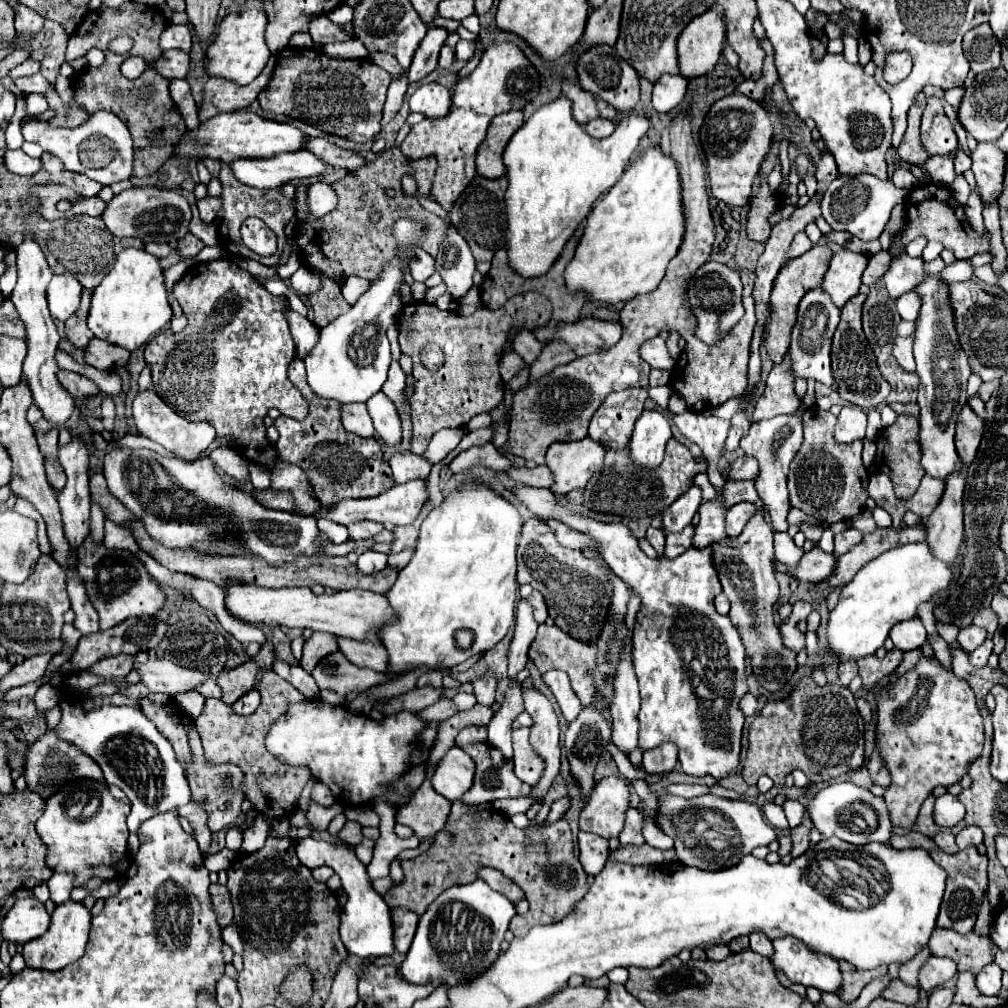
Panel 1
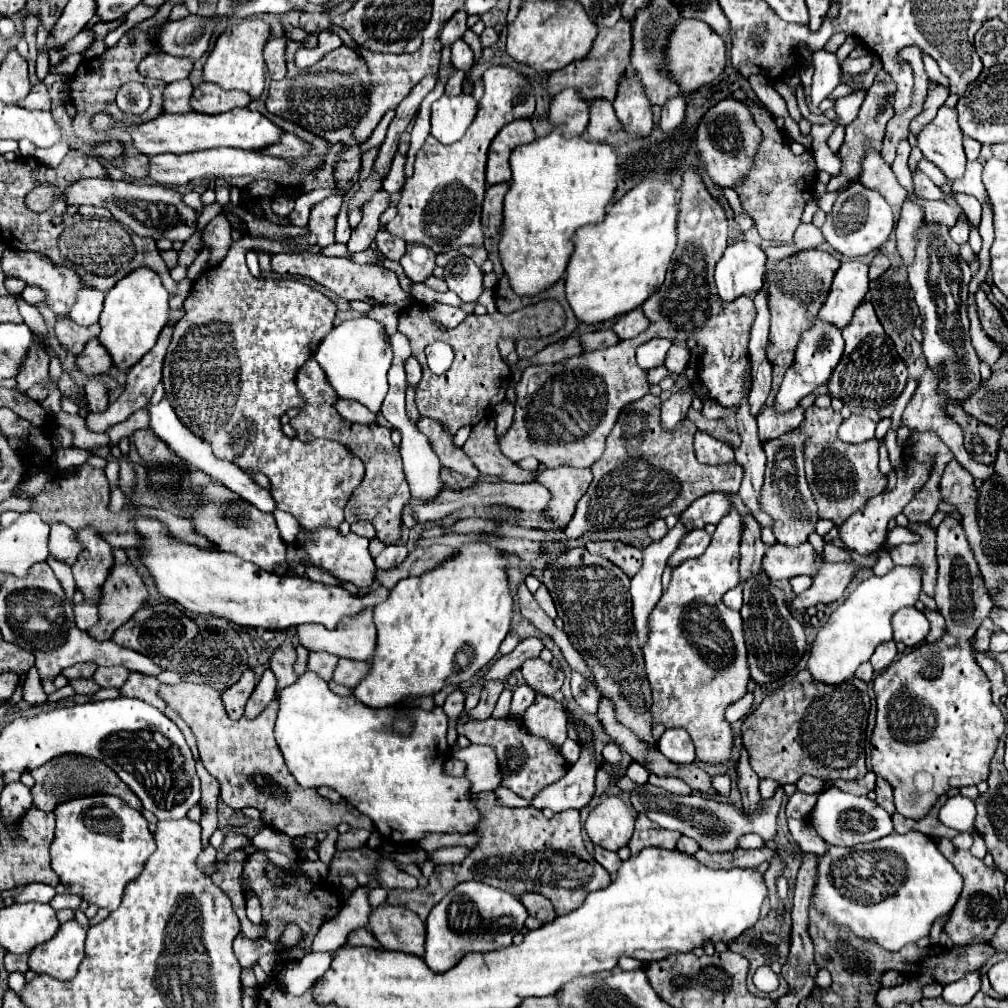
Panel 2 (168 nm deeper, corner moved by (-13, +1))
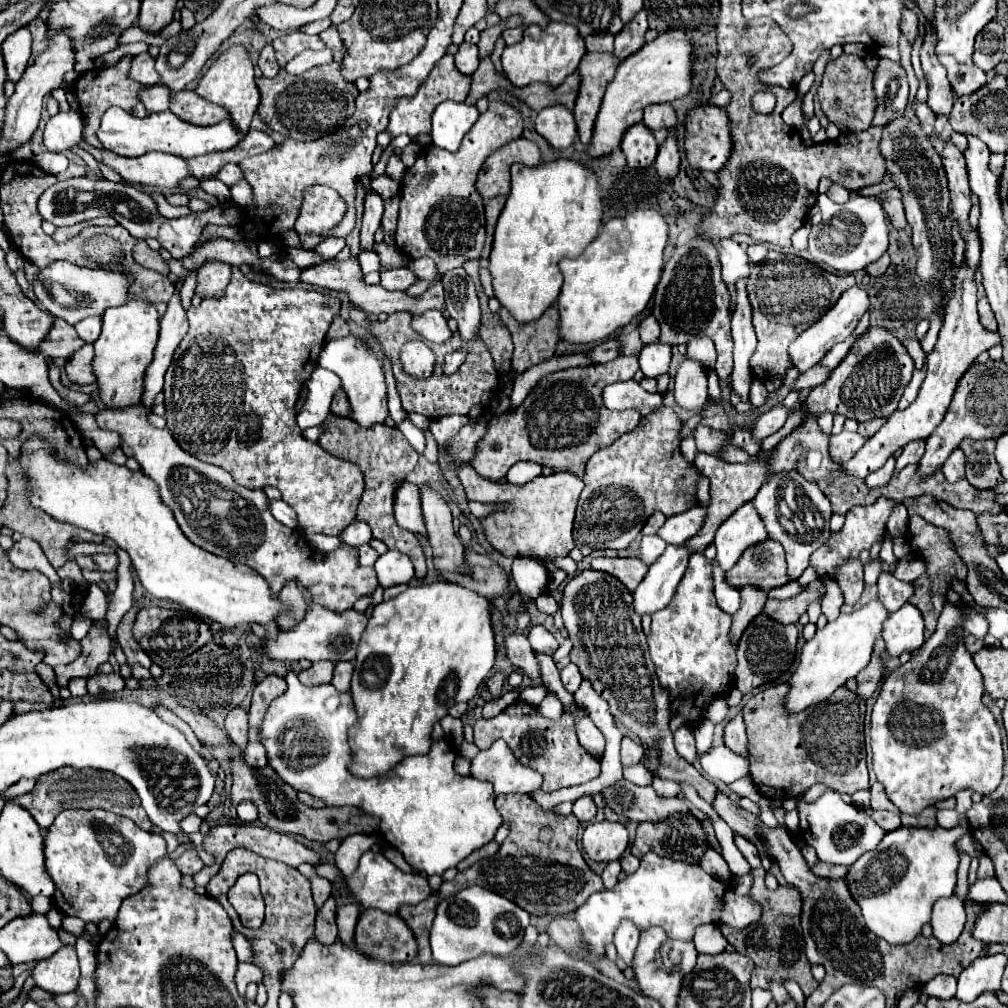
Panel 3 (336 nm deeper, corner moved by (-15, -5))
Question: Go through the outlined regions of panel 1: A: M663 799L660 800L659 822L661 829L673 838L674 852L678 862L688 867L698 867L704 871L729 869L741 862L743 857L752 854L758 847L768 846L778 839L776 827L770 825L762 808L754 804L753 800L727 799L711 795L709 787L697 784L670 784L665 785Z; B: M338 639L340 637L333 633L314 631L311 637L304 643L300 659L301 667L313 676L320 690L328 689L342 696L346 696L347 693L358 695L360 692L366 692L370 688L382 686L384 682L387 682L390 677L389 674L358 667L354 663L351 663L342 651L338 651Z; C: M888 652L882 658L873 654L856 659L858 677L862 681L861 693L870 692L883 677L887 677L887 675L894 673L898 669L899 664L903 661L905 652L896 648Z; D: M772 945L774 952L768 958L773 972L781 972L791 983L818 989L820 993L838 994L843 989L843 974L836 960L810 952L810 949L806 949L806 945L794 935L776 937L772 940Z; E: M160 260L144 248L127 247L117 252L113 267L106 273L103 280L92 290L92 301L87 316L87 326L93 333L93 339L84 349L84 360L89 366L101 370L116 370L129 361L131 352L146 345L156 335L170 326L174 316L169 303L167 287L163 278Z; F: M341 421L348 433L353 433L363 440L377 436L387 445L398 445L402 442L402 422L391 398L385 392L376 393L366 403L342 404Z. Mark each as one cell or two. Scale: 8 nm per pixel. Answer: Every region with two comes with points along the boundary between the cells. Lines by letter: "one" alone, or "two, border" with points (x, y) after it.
A: two, border (665, 793), (675, 794), (684, 798), (709, 794)
B: two, border (337, 651), (325, 655), (314, 666), (311, 673)
C: one
D: one
E: two, border (93, 336), (119, 344), (131, 351)
F: two, border (366, 403), (365, 406), (376, 435)

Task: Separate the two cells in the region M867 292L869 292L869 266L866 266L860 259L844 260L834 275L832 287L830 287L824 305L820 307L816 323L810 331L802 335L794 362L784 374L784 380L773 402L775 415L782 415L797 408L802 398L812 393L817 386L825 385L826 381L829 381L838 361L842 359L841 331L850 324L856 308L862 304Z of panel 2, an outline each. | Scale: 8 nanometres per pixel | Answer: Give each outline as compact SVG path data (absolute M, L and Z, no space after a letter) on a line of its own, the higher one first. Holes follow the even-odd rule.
M860 259L844 260L834 275L832 287L817 319L843 330L869 292L869 266Z
M817 319L813 328L810 328L810 331L802 335L794 362L784 374L784 380L782 380L773 402L775 415L782 415L793 408L797 408L802 398L812 393L817 386L825 385L826 381L829 381L831 373L834 372L834 368L838 365L838 361L842 359L842 354L843 339L841 330Z

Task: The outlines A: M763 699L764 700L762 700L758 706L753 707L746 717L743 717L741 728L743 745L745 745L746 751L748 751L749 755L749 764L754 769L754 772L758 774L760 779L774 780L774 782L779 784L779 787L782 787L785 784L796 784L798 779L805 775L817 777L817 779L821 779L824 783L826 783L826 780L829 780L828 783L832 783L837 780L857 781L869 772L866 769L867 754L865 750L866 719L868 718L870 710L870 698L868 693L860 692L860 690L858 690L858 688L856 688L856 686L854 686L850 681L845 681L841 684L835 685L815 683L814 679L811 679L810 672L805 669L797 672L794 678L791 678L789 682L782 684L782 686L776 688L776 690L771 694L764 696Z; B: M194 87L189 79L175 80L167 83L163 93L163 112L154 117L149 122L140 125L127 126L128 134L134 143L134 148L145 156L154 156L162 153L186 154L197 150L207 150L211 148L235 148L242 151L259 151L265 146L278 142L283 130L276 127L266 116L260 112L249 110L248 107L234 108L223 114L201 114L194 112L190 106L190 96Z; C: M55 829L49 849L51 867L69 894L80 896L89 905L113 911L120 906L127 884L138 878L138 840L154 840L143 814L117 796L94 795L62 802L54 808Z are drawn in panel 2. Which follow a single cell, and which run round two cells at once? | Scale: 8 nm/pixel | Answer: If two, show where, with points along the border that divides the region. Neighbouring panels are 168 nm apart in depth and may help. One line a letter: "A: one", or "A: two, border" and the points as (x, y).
A: one
B: two, border (163, 111), (174, 113), (193, 111)
C: one

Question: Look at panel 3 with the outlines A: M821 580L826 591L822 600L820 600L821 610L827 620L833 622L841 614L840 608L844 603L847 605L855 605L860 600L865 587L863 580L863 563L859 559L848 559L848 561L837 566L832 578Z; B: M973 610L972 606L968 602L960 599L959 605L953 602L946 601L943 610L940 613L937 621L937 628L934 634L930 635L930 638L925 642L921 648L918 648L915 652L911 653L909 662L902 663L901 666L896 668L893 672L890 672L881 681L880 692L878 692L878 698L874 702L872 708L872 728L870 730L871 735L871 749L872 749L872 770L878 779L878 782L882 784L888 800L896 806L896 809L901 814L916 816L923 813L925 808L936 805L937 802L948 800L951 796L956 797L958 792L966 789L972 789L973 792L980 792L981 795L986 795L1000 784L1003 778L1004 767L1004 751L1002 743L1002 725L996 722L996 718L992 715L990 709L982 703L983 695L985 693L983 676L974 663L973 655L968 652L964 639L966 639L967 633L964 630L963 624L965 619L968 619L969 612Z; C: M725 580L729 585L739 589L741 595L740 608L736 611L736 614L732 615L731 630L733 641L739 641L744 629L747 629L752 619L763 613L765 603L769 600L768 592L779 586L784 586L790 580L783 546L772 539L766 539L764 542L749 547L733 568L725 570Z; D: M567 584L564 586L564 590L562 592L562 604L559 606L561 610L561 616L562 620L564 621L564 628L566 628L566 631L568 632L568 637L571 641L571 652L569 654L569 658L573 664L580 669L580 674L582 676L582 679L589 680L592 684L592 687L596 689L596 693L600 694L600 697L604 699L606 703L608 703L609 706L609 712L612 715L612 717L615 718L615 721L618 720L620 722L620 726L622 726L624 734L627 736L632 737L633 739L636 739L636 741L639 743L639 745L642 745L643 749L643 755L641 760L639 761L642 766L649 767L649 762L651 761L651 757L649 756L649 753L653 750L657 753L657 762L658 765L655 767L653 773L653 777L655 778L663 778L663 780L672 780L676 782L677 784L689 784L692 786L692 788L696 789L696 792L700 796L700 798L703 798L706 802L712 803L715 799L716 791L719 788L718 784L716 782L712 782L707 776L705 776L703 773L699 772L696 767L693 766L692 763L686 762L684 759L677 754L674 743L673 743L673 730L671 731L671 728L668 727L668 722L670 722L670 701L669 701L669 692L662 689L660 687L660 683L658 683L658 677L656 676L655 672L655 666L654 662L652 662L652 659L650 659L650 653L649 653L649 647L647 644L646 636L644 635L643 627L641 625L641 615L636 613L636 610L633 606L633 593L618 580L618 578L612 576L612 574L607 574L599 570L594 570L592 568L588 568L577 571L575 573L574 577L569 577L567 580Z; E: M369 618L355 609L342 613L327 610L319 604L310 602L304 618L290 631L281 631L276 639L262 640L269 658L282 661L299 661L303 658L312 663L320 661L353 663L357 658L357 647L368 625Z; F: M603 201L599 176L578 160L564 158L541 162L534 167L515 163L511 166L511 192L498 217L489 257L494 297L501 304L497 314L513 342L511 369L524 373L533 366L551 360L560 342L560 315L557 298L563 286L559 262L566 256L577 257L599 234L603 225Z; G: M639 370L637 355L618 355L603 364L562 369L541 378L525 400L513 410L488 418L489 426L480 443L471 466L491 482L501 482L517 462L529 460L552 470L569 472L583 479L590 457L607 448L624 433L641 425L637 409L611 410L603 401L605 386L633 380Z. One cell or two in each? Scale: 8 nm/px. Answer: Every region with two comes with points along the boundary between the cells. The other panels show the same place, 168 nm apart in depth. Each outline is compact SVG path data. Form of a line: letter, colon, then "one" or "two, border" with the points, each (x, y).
A: two, border (833, 577), (843, 593), (845, 602)
B: one
C: two, border (739, 589), (743, 585), (753, 584), (767, 593)
D: one
E: one
F: two, border (556, 301), (540, 317), (527, 322), (516, 320), (501, 306)
G: one

